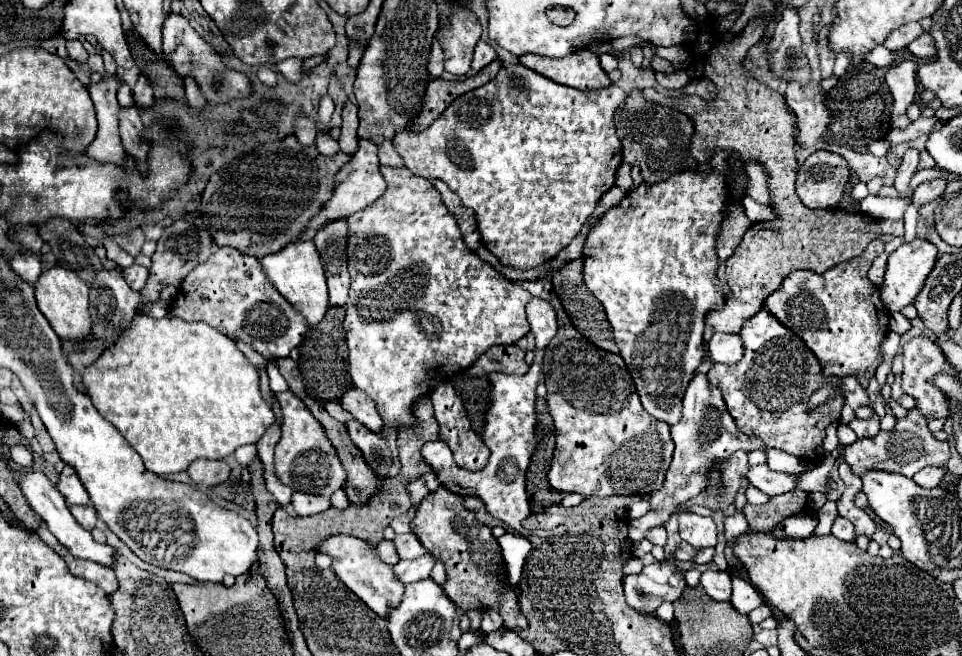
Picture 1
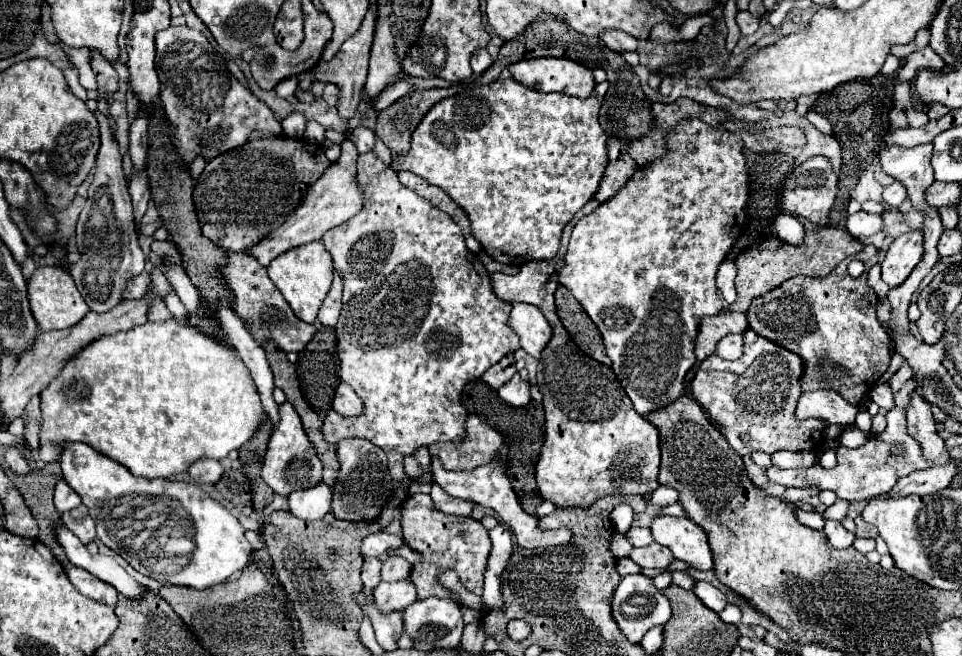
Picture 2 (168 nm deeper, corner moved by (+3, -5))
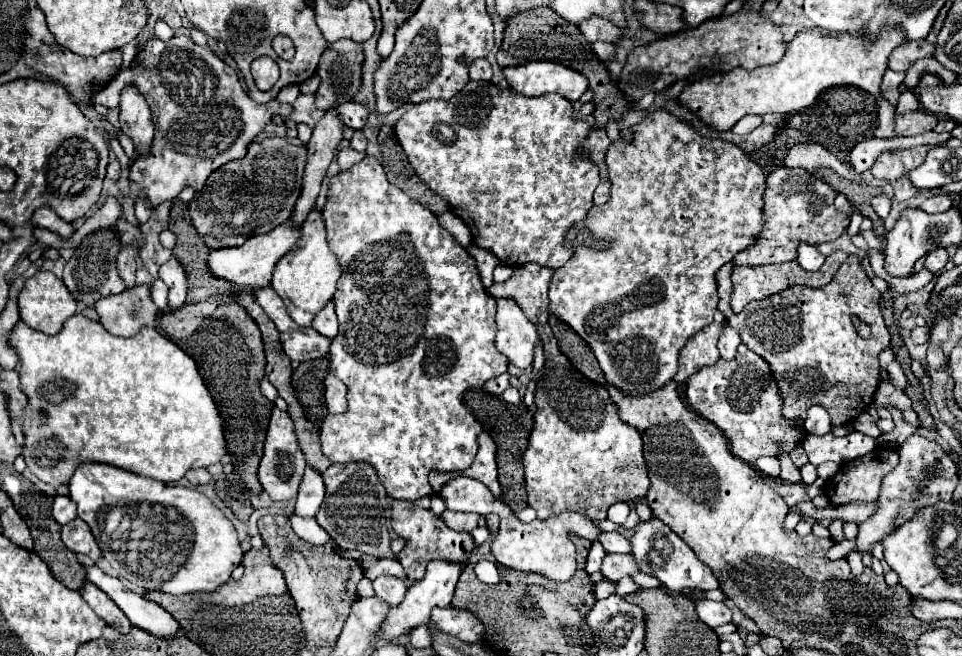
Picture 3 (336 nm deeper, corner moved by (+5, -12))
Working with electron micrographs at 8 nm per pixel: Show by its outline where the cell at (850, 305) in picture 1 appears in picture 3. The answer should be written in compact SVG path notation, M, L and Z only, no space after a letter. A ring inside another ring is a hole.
M849 256L827 286L791 286L747 304L741 314L733 312L725 320L739 330L749 350L771 366L771 374L783 398L785 418L803 422L807 410L819 404L831 414L833 426L841 426L851 424L873 404L879 382L879 352L891 342L881 316L879 298L881 294L863 272L859 258ZM853 316L871 328L869 338L857 334Z

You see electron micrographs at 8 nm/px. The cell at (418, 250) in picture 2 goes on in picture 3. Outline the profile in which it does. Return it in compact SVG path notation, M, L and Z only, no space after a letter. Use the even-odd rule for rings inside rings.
M365 156L359 164L355 164L351 170L339 172L329 180L327 188L327 202L323 206L323 218L327 224L327 240L329 248L337 254L339 264L343 268L343 276L337 284L337 294L333 298L335 310L339 316L339 334L331 342L331 352L329 352L329 372L343 380L347 384L347 412L345 414L327 414L323 424L321 424L321 446L323 454L333 462L333 464L349 464L349 462L367 462L375 468L379 482L385 486L387 494L391 498L399 500L409 500L415 502L423 496L431 496L431 484L427 482L427 476L431 470L437 472L461 472L471 466L475 460L475 454L479 450L477 436L483 430L481 424L475 420L475 416L467 410L463 404L463 392L467 388L483 386L487 380L503 374L509 366L507 358L495 350L495 298L487 294L487 290L481 284L479 272L475 270L475 260L469 256L463 246L455 242L455 238L439 226L437 216L427 210L423 204L415 202L409 198L403 190L387 182L383 166L373 158Z

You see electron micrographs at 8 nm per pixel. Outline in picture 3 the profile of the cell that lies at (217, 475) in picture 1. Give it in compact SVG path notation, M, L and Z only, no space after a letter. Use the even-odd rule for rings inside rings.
M197 468L197 470L189 470L185 474L185 478L191 482L191 484L207 484L211 480L211 474L205 470L205 468Z

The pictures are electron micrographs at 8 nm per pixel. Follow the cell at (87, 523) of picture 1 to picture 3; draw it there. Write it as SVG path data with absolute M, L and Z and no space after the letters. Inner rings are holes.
M77 518L75 522L69 522L61 528L61 540L75 554L79 554L79 552L87 554L93 562L97 562L101 558L101 550L97 546L89 526L81 518Z

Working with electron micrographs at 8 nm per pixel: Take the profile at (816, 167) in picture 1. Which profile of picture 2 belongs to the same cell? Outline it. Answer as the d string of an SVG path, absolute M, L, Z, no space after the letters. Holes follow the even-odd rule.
M815 155L809 157L803 165L795 167L793 173L785 179L785 189L781 193L781 209L785 213L795 213L799 217L805 217L815 225L827 225L829 211L833 209L835 203L835 195L837 195L837 175L833 171L833 165L827 157Z

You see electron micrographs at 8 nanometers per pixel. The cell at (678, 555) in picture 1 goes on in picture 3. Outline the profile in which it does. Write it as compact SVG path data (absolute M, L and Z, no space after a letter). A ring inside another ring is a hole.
M607 554L601 564L601 576L609 582L619 582L623 576L633 576L639 572L637 562L631 554Z

